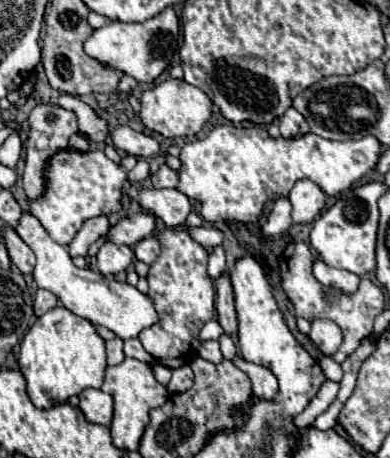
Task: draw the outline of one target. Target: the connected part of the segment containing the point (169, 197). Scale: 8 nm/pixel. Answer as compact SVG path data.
M131 185L127 195L131 201L139 203L143 209L147 209L147 211L155 213L159 219L163 219L167 229L183 227L187 215L191 213L189 197L177 189L153 189L153 187L137 189L135 185Z

